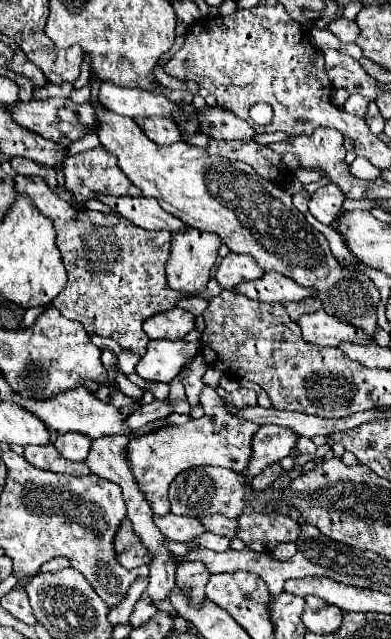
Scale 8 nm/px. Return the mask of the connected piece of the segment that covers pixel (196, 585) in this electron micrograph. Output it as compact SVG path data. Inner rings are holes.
M200 561L180 563L178 565L178 573L176 573L176 585L180 585L180 587L192 587L190 597L192 597L192 603L198 605L206 597L204 585L208 581L208 575L210 573L206 571L206 567Z

